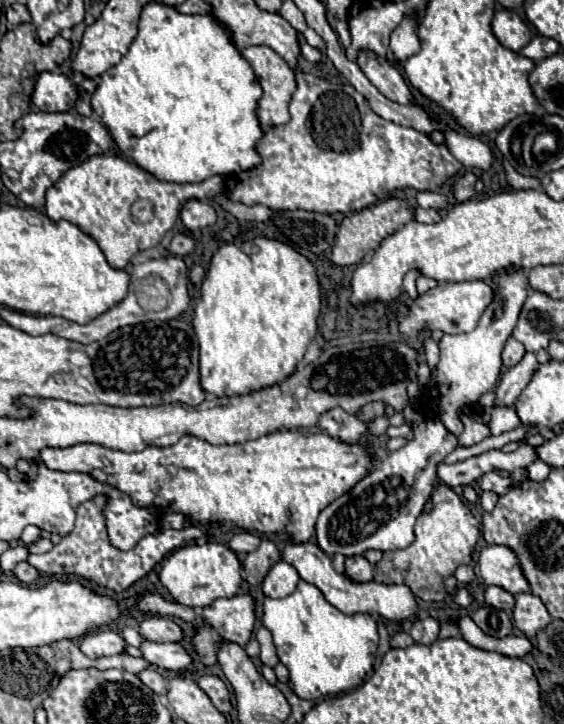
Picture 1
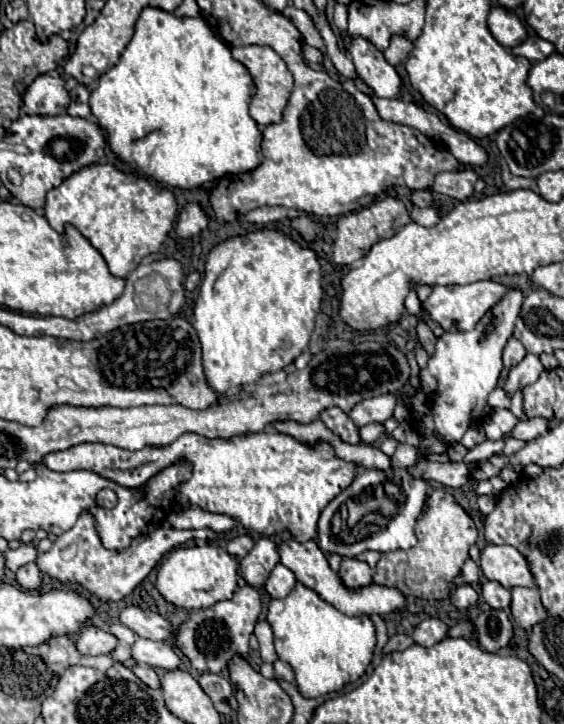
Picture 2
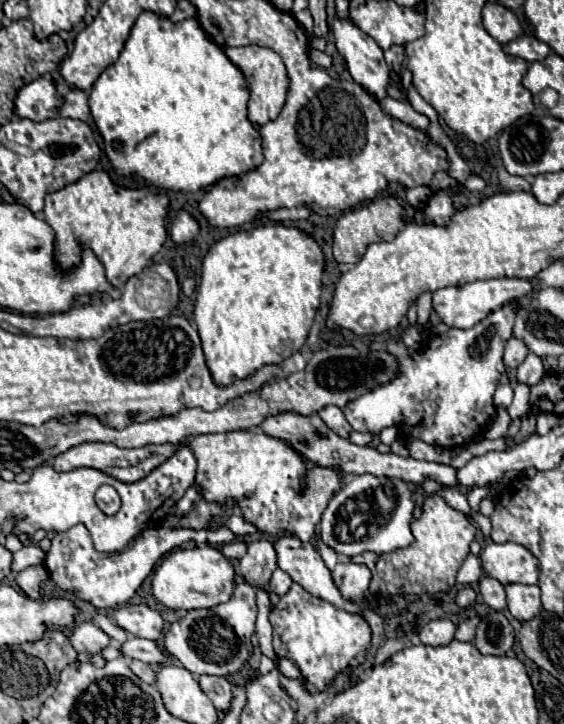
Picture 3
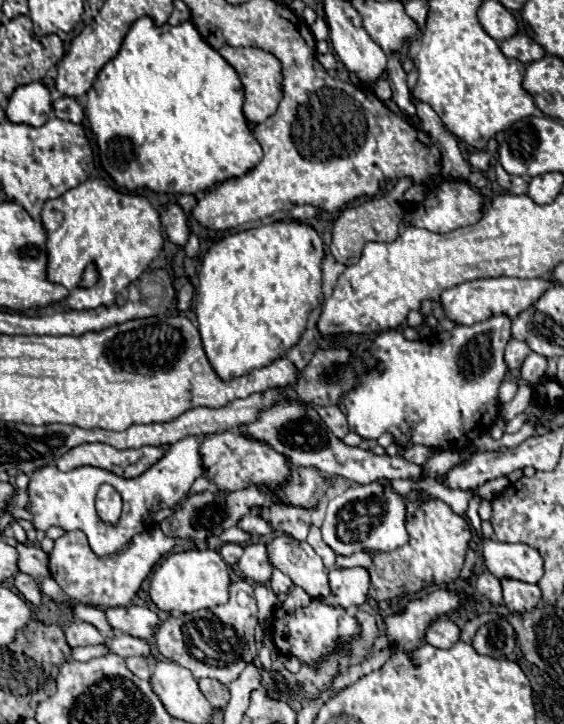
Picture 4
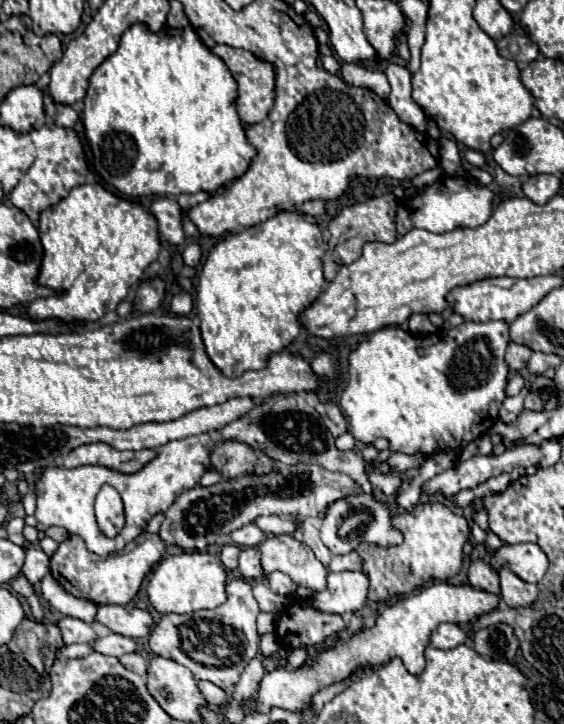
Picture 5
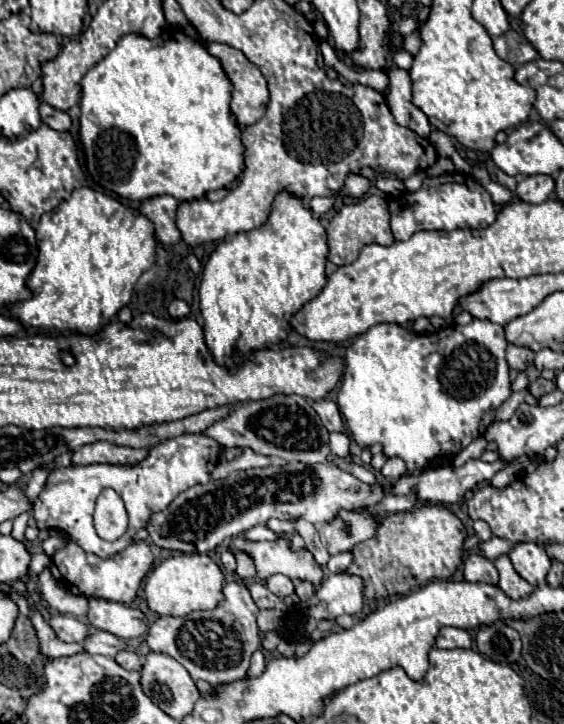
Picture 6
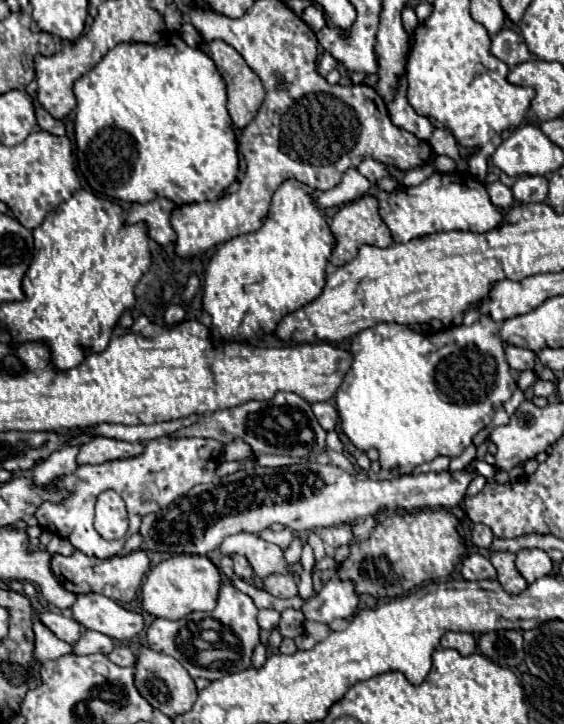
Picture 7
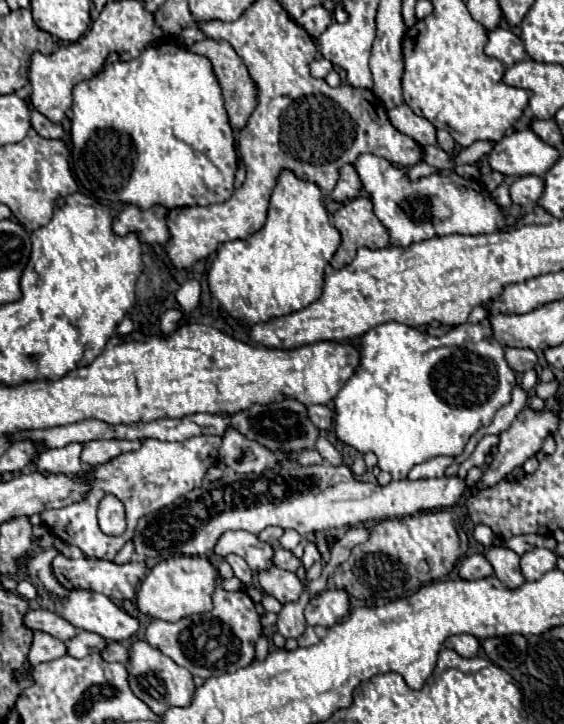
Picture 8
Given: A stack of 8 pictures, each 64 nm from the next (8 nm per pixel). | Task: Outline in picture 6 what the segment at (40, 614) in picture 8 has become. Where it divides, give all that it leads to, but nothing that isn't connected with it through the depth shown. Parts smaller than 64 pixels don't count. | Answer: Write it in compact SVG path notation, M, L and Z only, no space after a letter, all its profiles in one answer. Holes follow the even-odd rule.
M66 614L52 616L50 626L62 642L82 642L90 634L90 628L86 622L74 616L66 616Z

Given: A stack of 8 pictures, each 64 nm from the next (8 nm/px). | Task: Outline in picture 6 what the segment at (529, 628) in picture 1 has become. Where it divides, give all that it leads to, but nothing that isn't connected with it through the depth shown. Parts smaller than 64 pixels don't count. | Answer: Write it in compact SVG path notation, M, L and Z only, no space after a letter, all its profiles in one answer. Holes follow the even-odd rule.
M502 554L500 558L496 558L494 566L496 566L498 572L500 572L500 584L498 584L498 586L504 590L504 594L506 594L508 598L512 598L512 600L522 600L522 598L526 598L526 596L532 594L534 586L528 584L524 578L518 576L518 572L514 570L514 566L512 566L512 562L510 562L508 556Z

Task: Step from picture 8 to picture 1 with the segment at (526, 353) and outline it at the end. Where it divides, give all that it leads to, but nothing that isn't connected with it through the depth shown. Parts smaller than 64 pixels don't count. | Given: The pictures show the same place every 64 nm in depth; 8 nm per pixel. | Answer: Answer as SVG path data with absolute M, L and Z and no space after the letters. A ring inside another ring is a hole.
M508 338L508 340L506 340L506 346L504 346L504 350L502 350L502 362L504 362L504 366L506 366L506 368L516 366L516 364L522 360L524 352L526 352L526 350L524 350L524 346L522 346L518 340Z

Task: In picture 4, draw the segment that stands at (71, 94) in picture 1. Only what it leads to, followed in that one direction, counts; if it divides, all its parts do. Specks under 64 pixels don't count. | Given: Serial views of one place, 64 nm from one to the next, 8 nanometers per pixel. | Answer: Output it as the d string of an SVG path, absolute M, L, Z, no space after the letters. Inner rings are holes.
M42 82L18 86L8 102L6 116L16 124L42 126L48 118L54 116L50 90Z

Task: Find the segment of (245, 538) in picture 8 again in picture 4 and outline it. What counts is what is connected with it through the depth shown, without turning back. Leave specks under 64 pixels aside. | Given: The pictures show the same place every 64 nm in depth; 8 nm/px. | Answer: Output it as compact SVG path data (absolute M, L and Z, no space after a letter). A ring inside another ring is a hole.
M288 534L276 536L268 542L268 558L274 568L288 574L290 580L310 596L324 598L332 594L328 570L308 542L298 542Z

